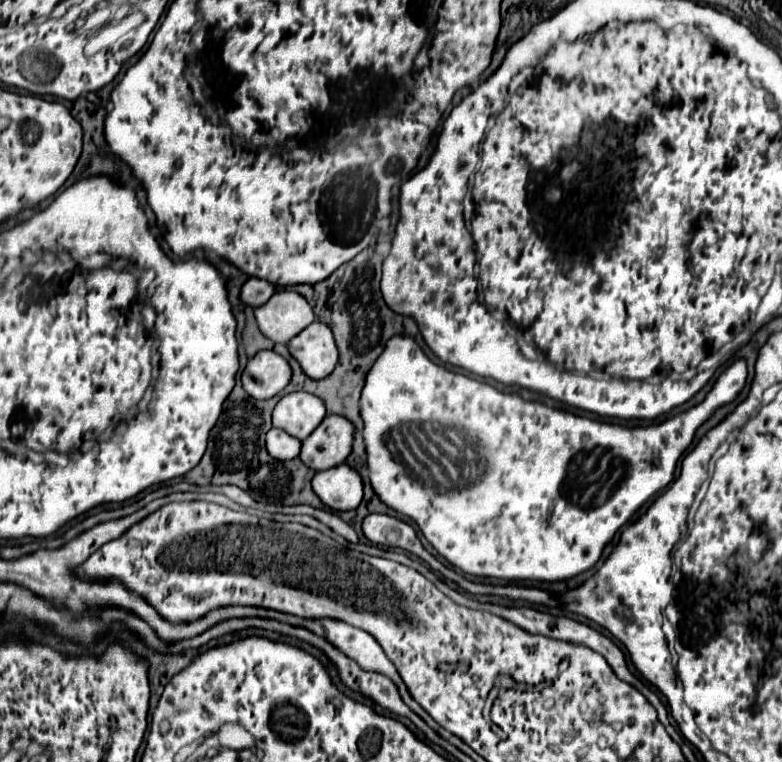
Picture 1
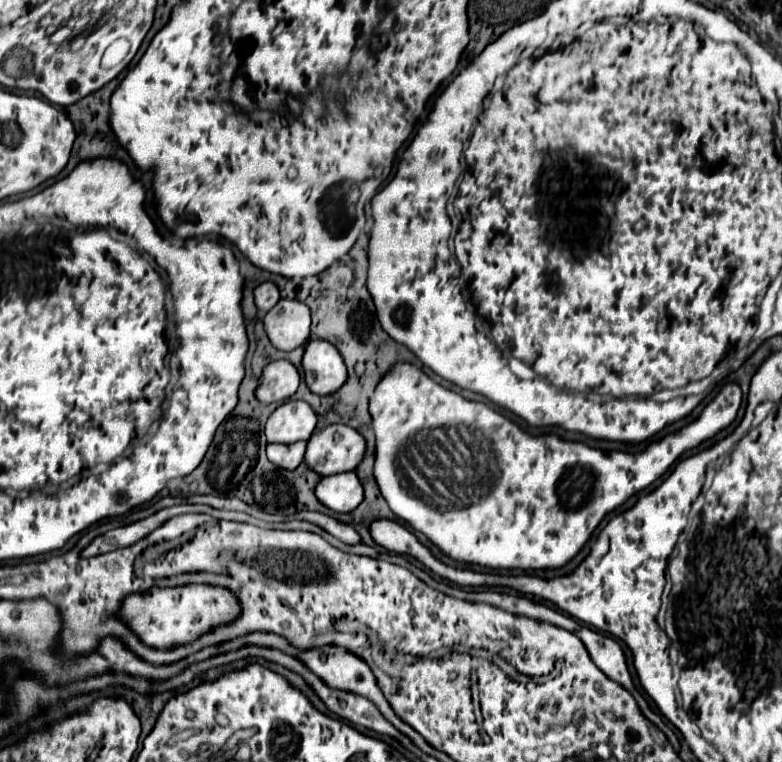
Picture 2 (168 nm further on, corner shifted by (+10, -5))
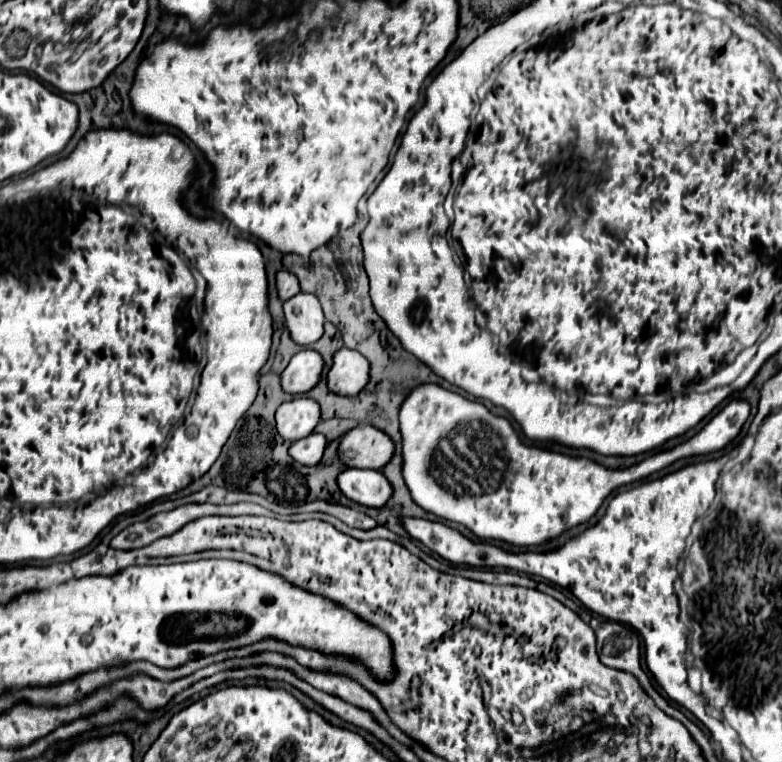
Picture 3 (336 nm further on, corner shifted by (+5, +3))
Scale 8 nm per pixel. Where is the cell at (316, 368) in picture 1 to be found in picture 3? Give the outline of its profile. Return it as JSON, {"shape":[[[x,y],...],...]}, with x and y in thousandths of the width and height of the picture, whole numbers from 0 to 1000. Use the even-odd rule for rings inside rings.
{"shape":[[[435,457],[425,467],[425,480],[417,491],[419,509],[427,517],[453,520],[468,507],[468,488],[471,478],[460,462],[448,457]]]}

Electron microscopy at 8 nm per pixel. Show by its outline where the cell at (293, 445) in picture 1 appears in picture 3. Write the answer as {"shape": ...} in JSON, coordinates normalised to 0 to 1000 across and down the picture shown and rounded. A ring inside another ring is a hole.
{"shape":[[[399,567],[396,572],[373,580],[371,588],[368,588],[368,596],[371,596],[379,606],[384,606],[384,609],[389,609],[389,612],[402,612],[402,609],[407,609],[407,604],[412,601],[414,588],[417,588],[417,575],[414,575],[412,570]]]}

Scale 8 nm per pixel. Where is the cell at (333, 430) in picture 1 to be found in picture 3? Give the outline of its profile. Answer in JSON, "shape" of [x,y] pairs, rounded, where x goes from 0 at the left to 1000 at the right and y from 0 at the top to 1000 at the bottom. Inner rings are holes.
{"shape":[[[460,556],[445,564],[432,583],[432,601],[442,612],[486,617],[504,596],[501,577],[473,556]]]}

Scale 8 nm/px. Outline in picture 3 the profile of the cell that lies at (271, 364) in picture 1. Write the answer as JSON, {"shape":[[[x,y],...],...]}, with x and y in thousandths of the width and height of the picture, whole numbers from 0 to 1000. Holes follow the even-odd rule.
{"shape":[[[386,459],[376,465],[358,491],[361,512],[368,517],[389,517],[404,507],[412,488],[412,470],[402,459]]]}

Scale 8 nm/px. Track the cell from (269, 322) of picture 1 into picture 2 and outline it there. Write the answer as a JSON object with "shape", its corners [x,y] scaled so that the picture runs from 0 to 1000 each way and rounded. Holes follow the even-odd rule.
{"shape":[[[357,394],[336,417],[344,446],[352,457],[372,462],[398,441],[398,409],[393,399],[380,394]]]}

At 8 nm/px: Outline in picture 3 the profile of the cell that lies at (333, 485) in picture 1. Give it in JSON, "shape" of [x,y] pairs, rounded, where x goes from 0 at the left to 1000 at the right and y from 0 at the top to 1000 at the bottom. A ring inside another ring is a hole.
{"shape":[[[442,614],[432,625],[432,640],[442,654],[476,667],[486,667],[499,654],[499,635],[483,617]]]}

